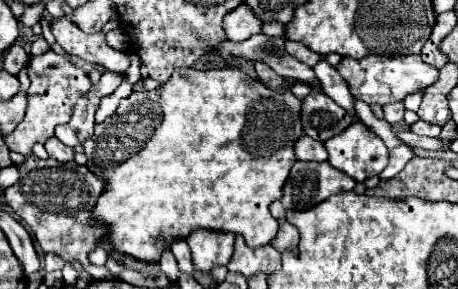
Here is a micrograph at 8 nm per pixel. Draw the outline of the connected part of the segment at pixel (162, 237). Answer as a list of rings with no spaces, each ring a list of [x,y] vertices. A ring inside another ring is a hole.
[[[227,67],[227,69],[213,69],[213,71],[195,71],[195,69],[175,69],[171,79],[157,87],[155,91],[133,91],[127,99],[123,99],[117,107],[117,111],[105,119],[103,123],[95,125],[95,133],[85,139],[83,151],[87,155],[87,169],[95,173],[97,177],[107,179],[107,187],[103,189],[91,217],[105,227],[105,241],[109,243],[111,249],[117,253],[129,255],[137,261],[147,261],[147,263],[159,263],[161,253],[163,253],[163,243],[173,243],[177,239],[187,239],[191,231],[195,229],[211,229],[211,231],[223,231],[223,233],[233,233],[241,235],[249,247],[261,247],[271,243],[271,239],[277,235],[279,223],[277,219],[271,217],[269,213],[269,203],[279,199],[279,189],[283,187],[283,181],[287,179],[293,163],[295,163],[295,153],[293,153],[293,143],[303,135],[303,127],[299,121],[299,109],[301,101],[291,93],[285,91],[283,95],[267,89],[259,79],[247,79],[241,69]]]

